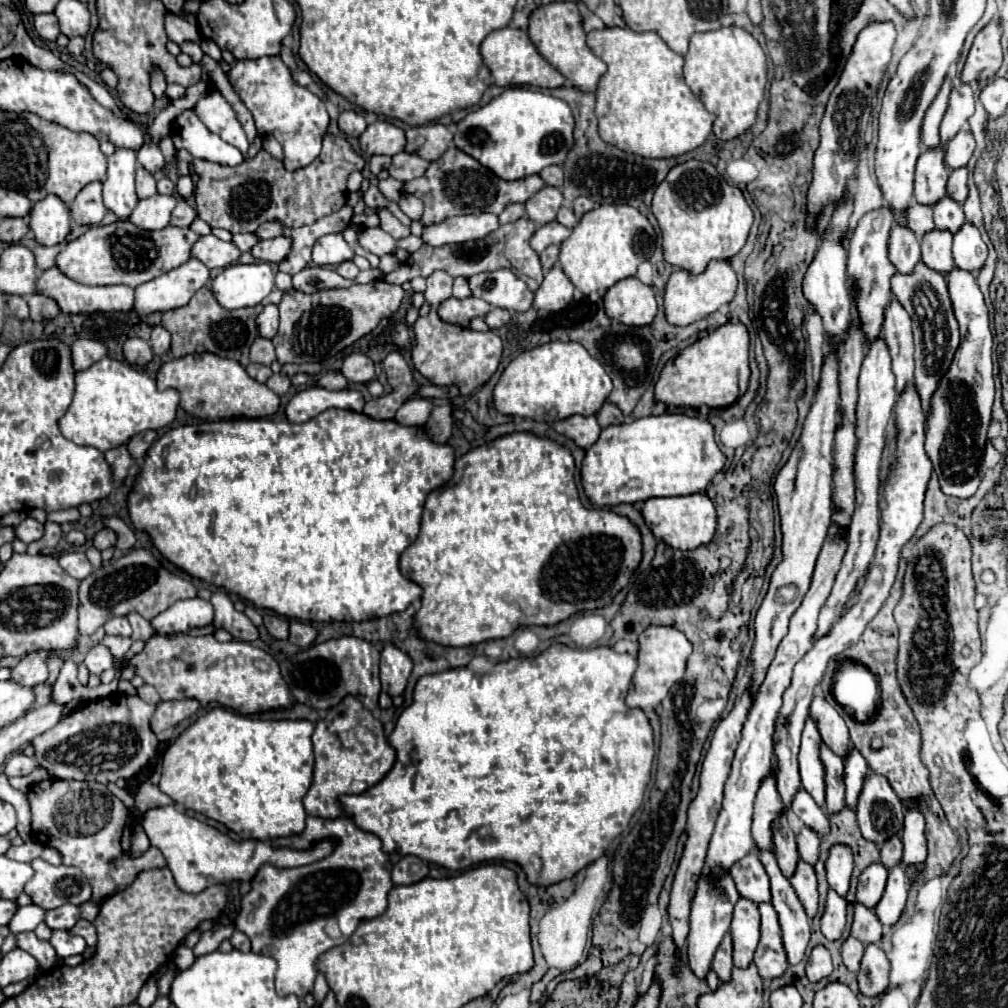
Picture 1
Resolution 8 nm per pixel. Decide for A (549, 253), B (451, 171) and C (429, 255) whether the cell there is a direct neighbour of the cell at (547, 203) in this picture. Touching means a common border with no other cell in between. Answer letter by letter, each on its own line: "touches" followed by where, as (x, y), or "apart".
A: apart
B: touches (533, 193)
C: touches (531, 220)

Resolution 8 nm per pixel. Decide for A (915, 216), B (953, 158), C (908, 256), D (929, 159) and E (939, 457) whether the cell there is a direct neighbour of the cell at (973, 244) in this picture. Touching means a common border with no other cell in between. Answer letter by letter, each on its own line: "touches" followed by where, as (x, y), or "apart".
A: apart
B: apart
C: apart
D: apart
E: touches (966, 271)

